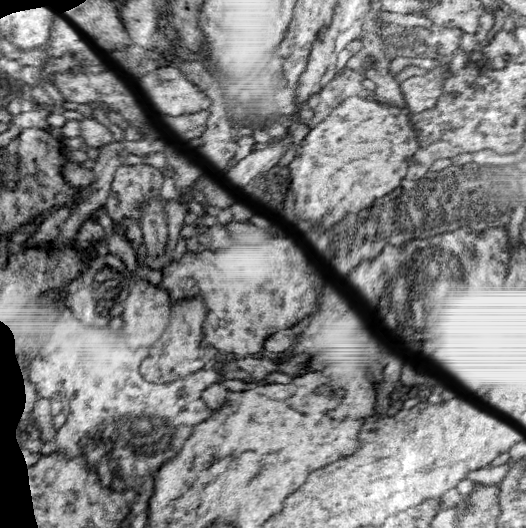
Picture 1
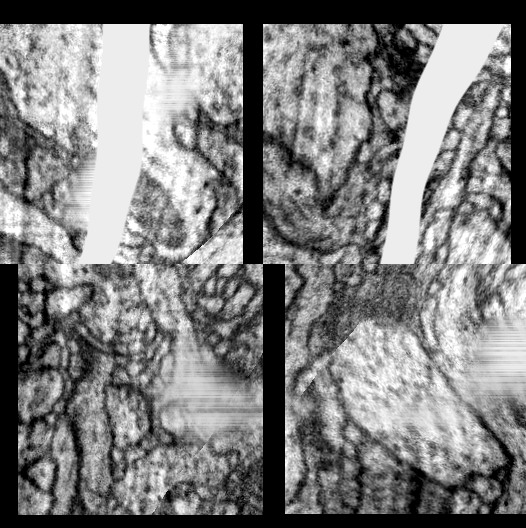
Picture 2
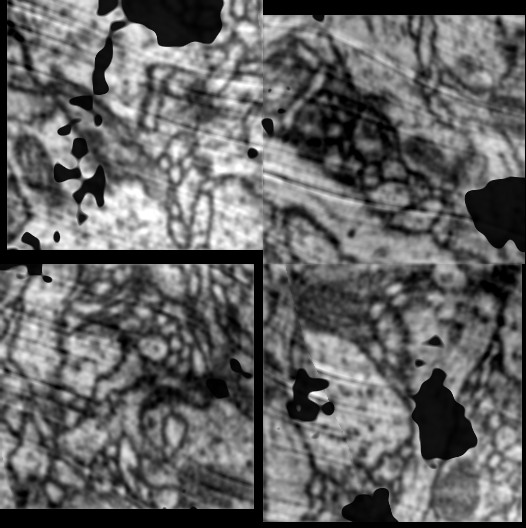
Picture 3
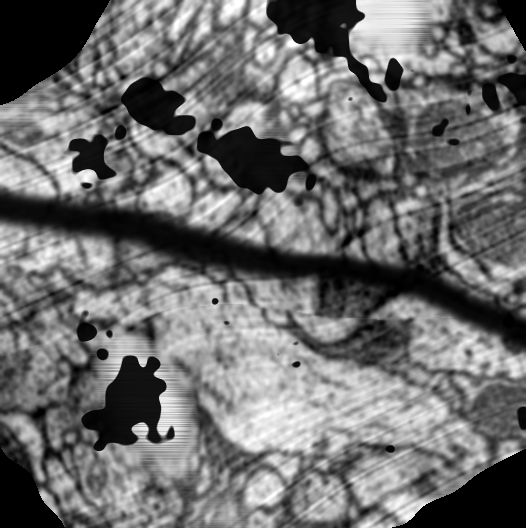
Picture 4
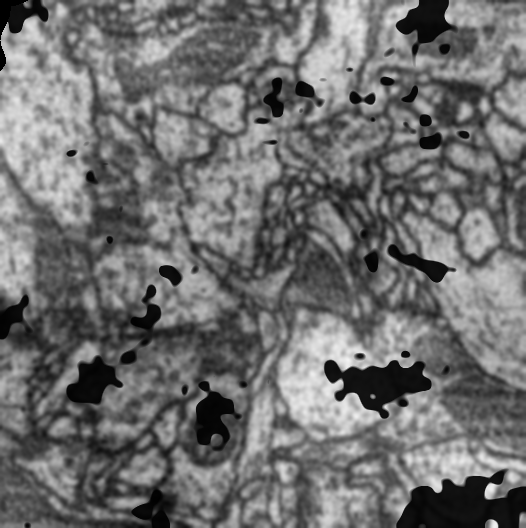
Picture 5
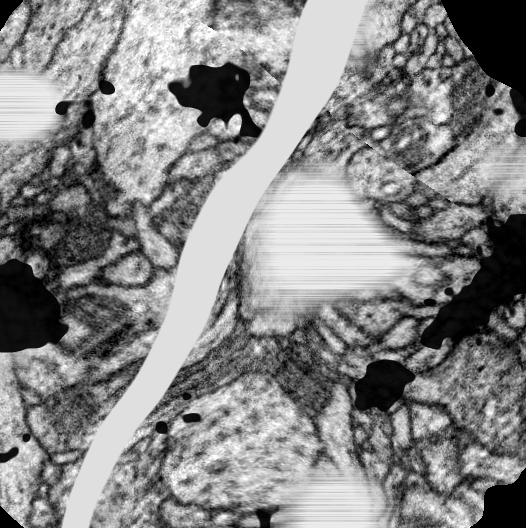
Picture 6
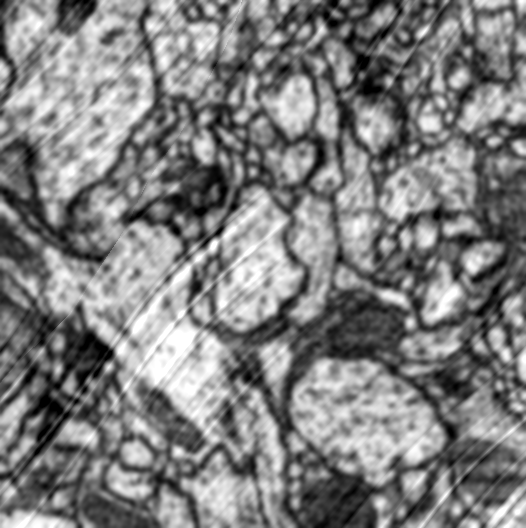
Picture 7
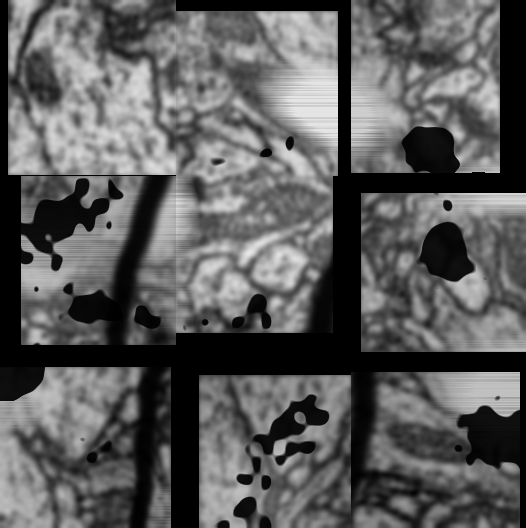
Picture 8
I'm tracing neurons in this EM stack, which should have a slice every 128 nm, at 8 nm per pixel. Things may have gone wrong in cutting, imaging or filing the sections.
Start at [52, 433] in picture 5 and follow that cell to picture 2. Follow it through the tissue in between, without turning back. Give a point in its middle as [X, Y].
[74, 219]

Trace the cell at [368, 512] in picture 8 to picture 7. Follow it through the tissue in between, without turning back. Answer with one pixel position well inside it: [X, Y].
[430, 120]

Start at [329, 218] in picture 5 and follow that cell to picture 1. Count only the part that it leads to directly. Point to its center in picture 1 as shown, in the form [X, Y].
[259, 160]

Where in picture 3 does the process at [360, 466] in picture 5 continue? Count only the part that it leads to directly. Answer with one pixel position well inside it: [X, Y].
[391, 468]

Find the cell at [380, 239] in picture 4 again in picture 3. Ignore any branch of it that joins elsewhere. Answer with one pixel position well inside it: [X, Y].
[454, 335]

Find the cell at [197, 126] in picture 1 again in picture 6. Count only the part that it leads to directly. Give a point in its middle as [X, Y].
[424, 421]

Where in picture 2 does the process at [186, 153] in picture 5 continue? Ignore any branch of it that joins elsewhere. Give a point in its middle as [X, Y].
[488, 177]

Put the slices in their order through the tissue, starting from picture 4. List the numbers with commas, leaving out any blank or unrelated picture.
4, 7, 2, 3, 6, 1, 8, 5

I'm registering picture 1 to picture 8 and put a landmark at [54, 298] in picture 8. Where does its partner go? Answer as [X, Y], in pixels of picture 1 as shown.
[487, 226]

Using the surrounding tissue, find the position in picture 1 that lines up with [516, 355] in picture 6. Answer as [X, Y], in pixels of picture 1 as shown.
[111, 100]

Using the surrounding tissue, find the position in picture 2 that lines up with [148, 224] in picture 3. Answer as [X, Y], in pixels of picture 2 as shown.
[337, 261]

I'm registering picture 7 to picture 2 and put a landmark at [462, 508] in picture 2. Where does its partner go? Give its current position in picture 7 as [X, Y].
[381, 496]

